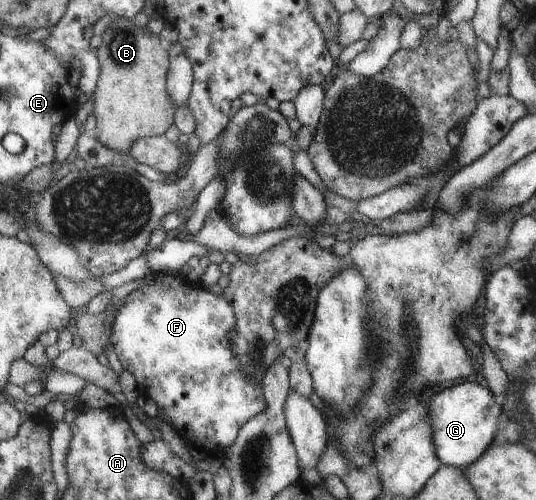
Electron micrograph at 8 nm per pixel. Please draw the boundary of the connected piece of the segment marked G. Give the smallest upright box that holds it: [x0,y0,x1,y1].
[426,381,500,469]

